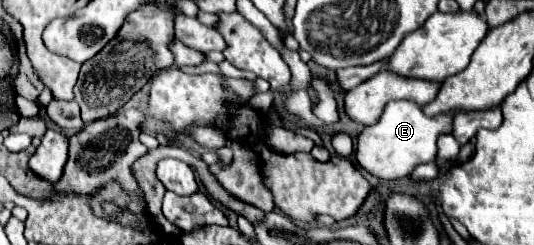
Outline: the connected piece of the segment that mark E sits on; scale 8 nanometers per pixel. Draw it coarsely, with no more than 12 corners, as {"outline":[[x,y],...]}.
{"outline":[[389,102],[357,136],[355,162],[399,180],[433,162],[455,112]]}

